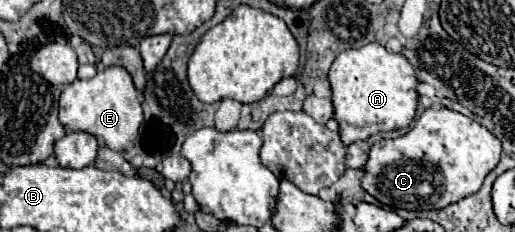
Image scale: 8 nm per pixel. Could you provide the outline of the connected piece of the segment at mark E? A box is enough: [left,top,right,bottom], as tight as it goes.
[60,66,144,150]

